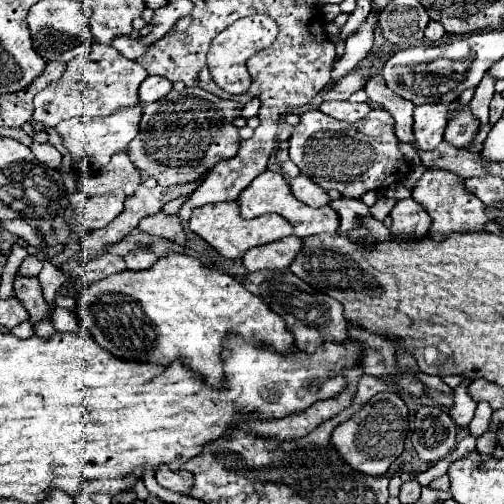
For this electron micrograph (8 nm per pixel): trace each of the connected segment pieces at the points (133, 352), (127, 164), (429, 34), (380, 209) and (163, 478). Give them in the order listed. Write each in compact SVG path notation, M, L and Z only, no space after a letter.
M167 253L145 271L125 269L91 283L77 297L75 313L81 321L79 325L83 325L103 349L113 351L117 357L125 357L129 361L161 361L161 365L181 361L201 373L207 385L215 387L221 387L225 379L221 369L221 345L229 333L247 333L247 341L265 341L273 345L277 353L289 353L295 347L293 335L285 329L281 317L277 317L277 313L273 313L259 297L251 295L243 283L227 273L201 265L199 259L185 253Z
M121 151L111 157L105 169L95 174L80 175L76 180L76 187L87 195L99 195L113 189L125 189L127 197L131 197L141 183L143 181L141 181L139 169L131 163L127 151Z
M429 21L427 29L425 29L425 39L429 39L429 41L439 41L443 35L445 35L443 25L437 23L437 21Z
M381 197L373 207L371 207L371 213L373 213L373 217L377 217L379 221L383 221L389 213L391 213L391 209L393 209L393 205L395 205L397 201L395 199L389 199L389 197Z
M157 469L155 479L161 487L169 489L169 491L177 491L181 495L191 495L191 487L193 487L193 473L189 471L181 471L181 473L169 473L169 469Z

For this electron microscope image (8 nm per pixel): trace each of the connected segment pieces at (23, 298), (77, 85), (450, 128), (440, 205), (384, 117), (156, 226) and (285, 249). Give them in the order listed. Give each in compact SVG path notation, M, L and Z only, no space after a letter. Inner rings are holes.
M17 273L15 281L13 281L13 293L29 311L31 323L37 323L47 315L47 303L43 299L37 277L25 277L25 275Z
M93 43L93 49L87 57L75 57L67 63L65 73L59 81L47 85L35 97L33 119L55 127L65 119L81 115L111 115L117 109L139 105L139 85L147 77L145 69L137 61L129 61L115 47Z
M455 101L449 105L449 123L445 129L445 141L455 149L469 149L479 131L481 123L471 113L469 105L457 105Z
M429 167L425 169L423 177L417 181L415 189L413 189L413 199L417 203L421 203L429 217L433 219L431 223L431 237L435 241L443 241L449 233L465 233L465 231L481 231L483 229L483 223L487 221L487 215L485 215L485 205L465 189L465 179L455 175L455 173L449 173L445 169L439 169L439 167Z
M319 109L305 111L289 139L289 155L301 173L313 177L325 191L335 189L353 199L361 199L373 189L387 189L409 173L409 163L393 133L393 117L385 109L375 109L357 123L341 123Z
M155 213L149 217L143 217L139 221L139 229L151 235L165 237L173 243L185 245L185 233L181 229L181 221L177 215L165 215L165 213Z
M291 235L281 241L273 241L267 245L247 249L247 253L241 257L241 261L247 271L287 269L299 251L301 251L301 239Z

